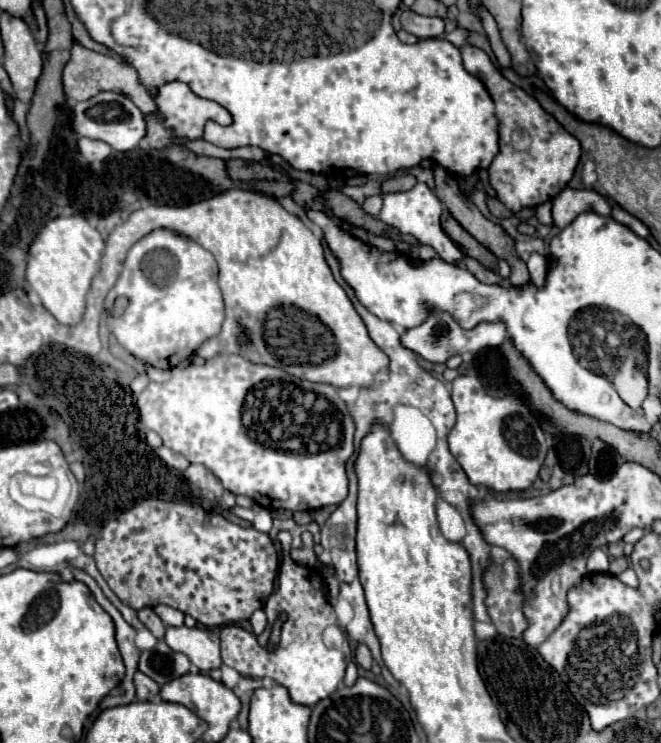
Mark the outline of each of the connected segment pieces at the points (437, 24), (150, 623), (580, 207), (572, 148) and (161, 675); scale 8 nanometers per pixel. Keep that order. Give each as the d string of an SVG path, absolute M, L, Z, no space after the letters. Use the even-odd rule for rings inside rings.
M406 9L400 15L400 23L402 23L404 31L416 35L418 39L444 35L444 19L440 19L440 17L424 17L424 15L416 15L414 11Z
M142 609L142 611L138 611L138 619L152 631L154 637L158 637L158 639L164 637L166 627L164 627L164 623L160 621L160 617L158 617L152 609Z
M566 187L554 199L554 207L552 207L554 225L558 229L564 229L568 223L572 223L572 219L576 219L576 215L586 211L588 207L590 207L590 211L596 211L600 215L610 215L610 211L612 211L612 205L608 203L608 199L604 195L600 195L598 191Z
M466 43L464 47L460 47L460 53L466 71L486 85L496 105L496 117L500 125L500 151L488 167L490 185L496 189L496 197L512 213L518 213L524 207L538 207L554 199L570 183L574 175L574 169L582 153L580 141L574 135L570 135L550 113L546 113L532 95L510 83L482 49ZM520 133L524 137L524 143L516 141Z
M158 641L152 651L142 651L138 669L158 685L164 685L180 675L186 675L190 671L190 661L186 655L174 653L164 641Z

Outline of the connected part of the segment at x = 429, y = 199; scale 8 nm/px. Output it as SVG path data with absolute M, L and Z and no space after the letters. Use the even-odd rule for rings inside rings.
M418 183L416 187L412 187L410 191L404 191L404 193L386 193L384 195L384 207L380 209L380 215L378 219L382 223L386 223L388 227L394 227L398 229L400 233L404 235L412 235L414 239L418 239L418 243L422 245L430 245L438 257L446 263L452 263L452 265L460 265L460 261L466 257L462 253L462 249L442 231L440 227L440 215L442 215L442 203L440 199L434 195L434 191L424 185L424 183Z

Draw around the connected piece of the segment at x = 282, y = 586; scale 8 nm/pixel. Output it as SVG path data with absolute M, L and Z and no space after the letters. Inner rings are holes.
M282 531L278 535L278 541L282 543L284 559L278 575L278 591L274 591L274 595L268 599L266 613L274 613L274 619L280 611L288 613L288 621L282 627L280 645L276 647L276 651L268 651L260 647L256 637L248 631L220 631L222 661L224 665L234 667L240 675L254 679L274 679L278 685L288 689L294 703L312 707L320 699L326 699L332 691L336 691L338 683L344 679L344 655L338 649L328 649L322 643L322 631L328 625L338 625L338 619L322 591L320 573L310 567L300 567L290 559L290 533Z

